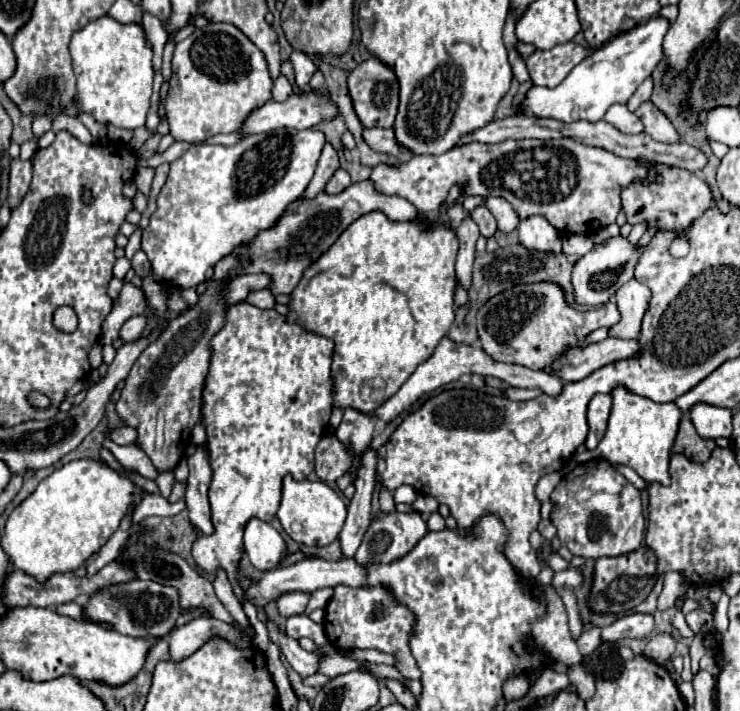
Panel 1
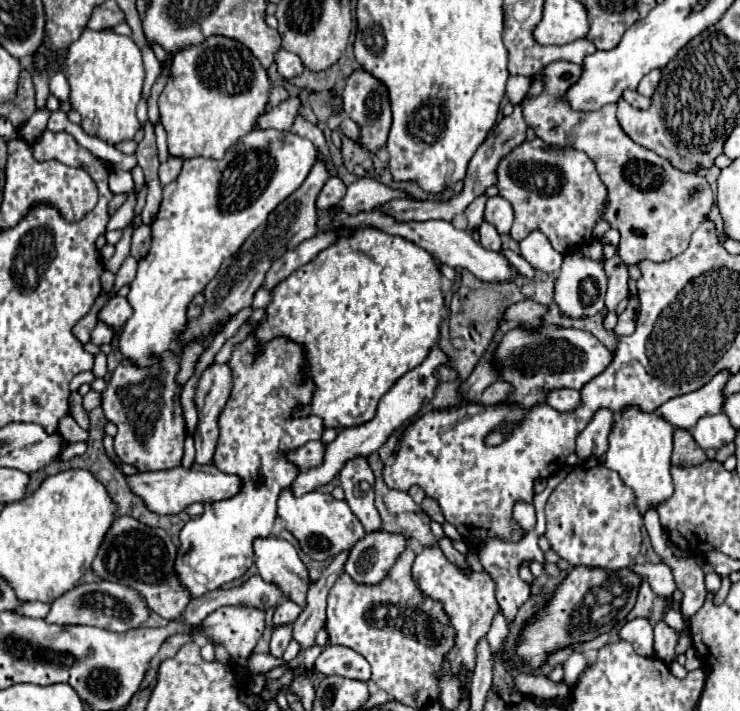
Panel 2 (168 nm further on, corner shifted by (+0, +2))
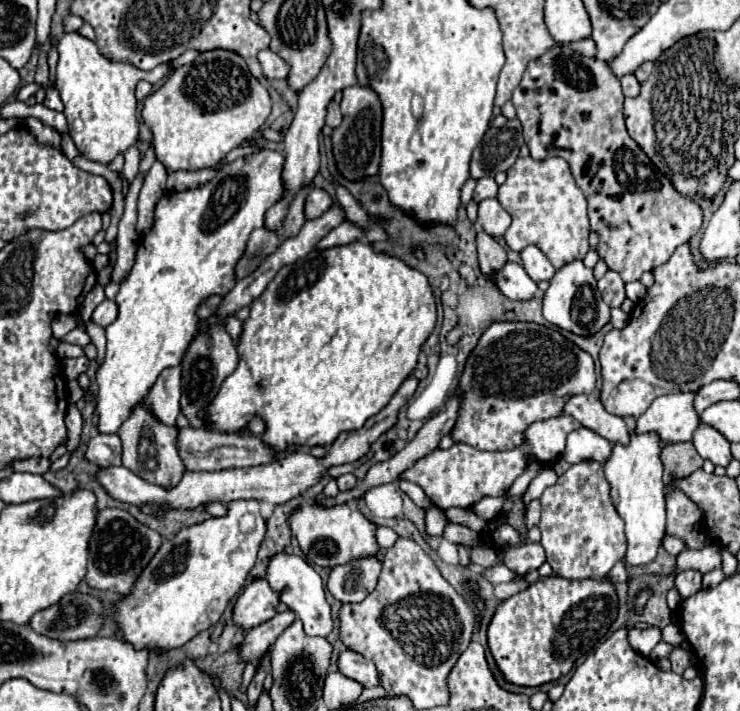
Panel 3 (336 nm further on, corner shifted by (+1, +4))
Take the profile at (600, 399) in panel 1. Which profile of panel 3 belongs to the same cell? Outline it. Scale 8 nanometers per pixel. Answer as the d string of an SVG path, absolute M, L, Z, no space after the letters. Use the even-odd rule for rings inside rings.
M581 426L579 430L573 430L567 436L567 446L561 458L567 460L569 464L579 464L583 460L595 460L595 462L605 464L607 456L611 456L611 448L613 446L605 438Z

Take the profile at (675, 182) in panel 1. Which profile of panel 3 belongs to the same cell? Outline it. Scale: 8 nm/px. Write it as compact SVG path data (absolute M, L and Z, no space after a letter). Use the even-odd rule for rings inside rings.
M565 46L549 48L539 60L531 60L527 70L513 92L513 106L523 126L523 138L529 146L533 160L545 160L559 156L567 160L579 190L589 202L589 226L599 234L597 252L605 260L607 268L617 272L623 282L635 282L643 272L649 272L665 264L679 244L701 228L703 212L691 198L675 192L673 184L653 166L639 144L627 134L623 120L623 92L617 76L609 64L599 58L587 58L581 52Z

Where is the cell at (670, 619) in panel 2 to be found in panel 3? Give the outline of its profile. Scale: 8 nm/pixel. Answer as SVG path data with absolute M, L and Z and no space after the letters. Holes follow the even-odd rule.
M669 624L669 626L663 630L663 640L669 642L669 644L673 644L673 646L681 646L681 642L683 642L683 632L681 632L681 628L679 628L677 624Z

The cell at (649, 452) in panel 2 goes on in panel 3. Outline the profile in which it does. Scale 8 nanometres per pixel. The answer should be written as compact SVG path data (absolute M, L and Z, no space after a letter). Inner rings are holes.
M631 432L629 446L613 446L609 460L605 462L605 478L611 486L611 502L625 522L625 566L651 564L665 536L665 486L661 482L663 464L659 460L661 444L657 434L635 434Z

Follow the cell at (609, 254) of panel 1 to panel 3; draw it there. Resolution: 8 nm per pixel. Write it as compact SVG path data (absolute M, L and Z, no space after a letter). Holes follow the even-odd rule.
M575 260L567 266L563 266L551 280L549 290L543 296L543 316L549 324L559 326L561 330L573 332L577 336L593 336L597 334L609 320L609 306L603 302L597 280L593 276L593 270L587 268L583 262Z

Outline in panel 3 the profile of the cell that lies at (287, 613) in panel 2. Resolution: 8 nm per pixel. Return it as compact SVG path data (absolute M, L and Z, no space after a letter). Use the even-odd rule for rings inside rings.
M283 612L273 616L271 620L243 632L241 630L241 642L239 642L239 656L243 662L253 662L259 664L259 656L263 656L263 652L269 652L269 648L275 644L275 640L279 638L279 634L295 620L295 614Z

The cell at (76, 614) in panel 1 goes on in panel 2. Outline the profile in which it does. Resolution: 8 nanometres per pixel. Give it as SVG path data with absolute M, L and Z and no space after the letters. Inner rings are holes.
M26 602L24 606L18 606L16 612L30 616L30 618L46 618L48 612L50 612L50 604L46 604L46 602Z

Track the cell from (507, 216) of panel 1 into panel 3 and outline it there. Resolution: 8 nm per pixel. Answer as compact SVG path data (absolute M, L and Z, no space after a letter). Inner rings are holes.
M497 198L481 200L479 202L479 214L477 224L489 234L489 236L503 236L505 230L511 224L511 216L503 210L503 206L497 202Z

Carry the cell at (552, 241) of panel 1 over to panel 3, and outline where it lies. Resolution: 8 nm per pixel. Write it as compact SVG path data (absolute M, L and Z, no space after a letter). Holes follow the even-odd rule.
M527 246L521 252L523 258L523 268L525 272L531 276L531 280L541 282L541 280L551 280L551 276L555 274L553 264L547 260L547 256L537 248L537 246Z

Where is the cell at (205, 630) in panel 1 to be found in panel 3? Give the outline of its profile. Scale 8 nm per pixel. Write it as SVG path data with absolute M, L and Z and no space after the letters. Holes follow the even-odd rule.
M257 578L239 594L233 610L233 620L237 626L249 630L261 622L271 620L277 614L277 604L279 592L275 592L265 578Z

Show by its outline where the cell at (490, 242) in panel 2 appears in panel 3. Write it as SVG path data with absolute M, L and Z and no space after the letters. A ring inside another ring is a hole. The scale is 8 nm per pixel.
M483 230L477 232L477 250L479 250L479 266L485 276L493 276L507 262L505 250L495 242L495 238L491 238Z

